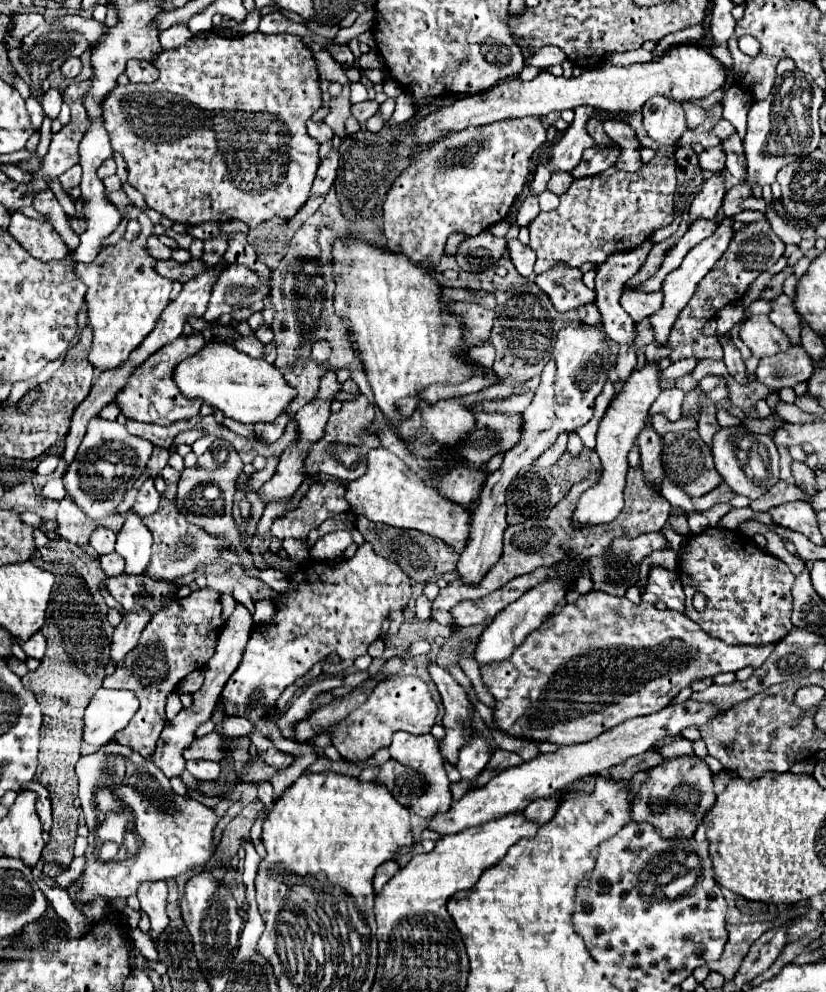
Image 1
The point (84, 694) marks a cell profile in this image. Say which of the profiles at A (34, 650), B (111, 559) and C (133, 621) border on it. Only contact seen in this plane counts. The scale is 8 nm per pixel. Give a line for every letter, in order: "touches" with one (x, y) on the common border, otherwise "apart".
A: touches (45, 644)
B: touches (103, 570)
C: touches (110, 644)

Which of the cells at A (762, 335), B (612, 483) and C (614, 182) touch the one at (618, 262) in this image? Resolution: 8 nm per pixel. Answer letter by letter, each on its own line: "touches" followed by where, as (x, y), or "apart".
A: apart
B: touches (627, 379)
C: touches (622, 251)

